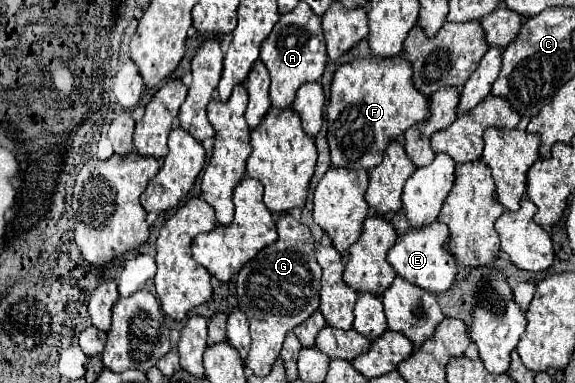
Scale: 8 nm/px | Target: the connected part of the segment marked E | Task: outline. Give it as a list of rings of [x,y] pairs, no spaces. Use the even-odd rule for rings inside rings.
[[[431,224],[431,228],[409,228],[409,232],[405,236],[401,236],[397,240],[397,244],[391,248],[391,252],[387,254],[387,262],[391,264],[391,268],[395,270],[395,274],[427,292],[445,292],[451,288],[455,276],[457,276],[457,268],[455,264],[451,264],[451,256],[447,256],[447,252],[443,252],[443,244],[447,242],[447,226],[445,224]]]

